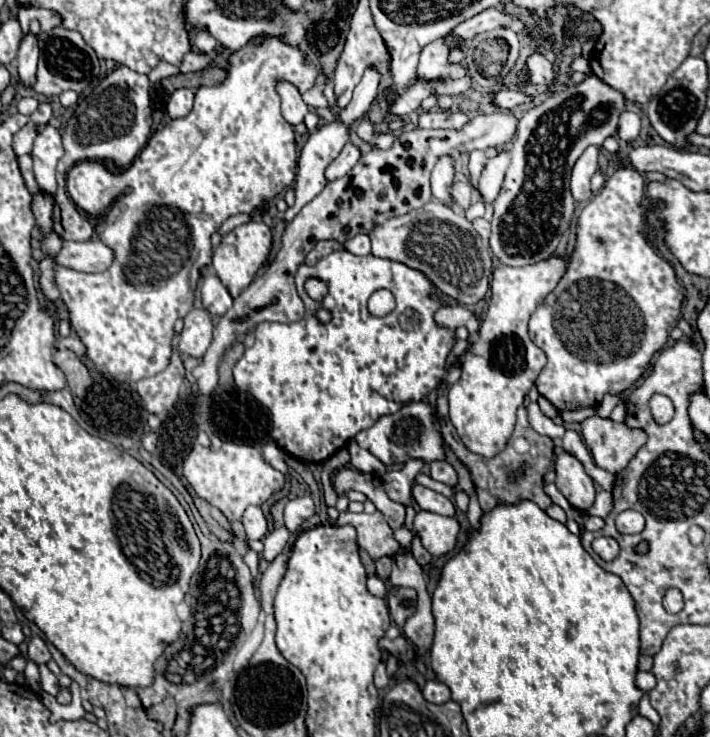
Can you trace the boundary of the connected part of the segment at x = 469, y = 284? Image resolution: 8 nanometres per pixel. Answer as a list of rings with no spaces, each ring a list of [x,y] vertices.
[[[431,200],[425,206],[411,210],[409,214],[389,218],[369,232],[371,252],[379,258],[389,258],[421,270],[443,294],[449,298],[473,306],[481,302],[489,290],[489,276],[493,270],[493,254],[475,232],[473,224],[451,206]]]

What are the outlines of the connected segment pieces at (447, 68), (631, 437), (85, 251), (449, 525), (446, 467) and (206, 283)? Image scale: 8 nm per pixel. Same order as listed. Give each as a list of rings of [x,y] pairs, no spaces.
[[[439,38],[421,50],[421,60],[417,66],[417,78],[421,80],[457,80],[467,74],[461,64],[451,64],[449,54],[453,48],[459,48],[463,40],[447,42],[447,38]]]
[[[591,416],[581,422],[581,432],[595,464],[611,474],[621,472],[635,452],[647,442],[643,430],[631,430],[625,424],[599,416]]]
[[[99,240],[63,242],[63,248],[55,256],[57,264],[79,272],[103,272],[111,260],[113,252]]]
[[[417,512],[413,520],[413,528],[419,532],[423,548],[433,556],[445,556],[457,546],[457,536],[459,536],[459,522],[455,518],[431,514],[431,512]]]
[[[431,462],[429,468],[431,468],[431,474],[429,476],[433,480],[443,482],[443,484],[447,484],[451,488],[457,484],[457,472],[453,470],[453,466],[449,462]]]
[[[209,272],[209,274],[203,278],[201,296],[203,296],[203,306],[205,306],[205,310],[209,310],[213,316],[223,316],[223,314],[229,310],[231,302],[233,302],[229,290],[221,284],[221,280],[219,280],[213,272]]]

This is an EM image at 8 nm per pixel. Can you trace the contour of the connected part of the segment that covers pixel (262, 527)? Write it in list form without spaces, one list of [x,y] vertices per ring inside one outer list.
[[[249,506],[243,514],[243,526],[245,532],[249,536],[249,540],[261,540],[265,538],[267,530],[269,530],[269,522],[263,514],[263,510],[259,506]]]

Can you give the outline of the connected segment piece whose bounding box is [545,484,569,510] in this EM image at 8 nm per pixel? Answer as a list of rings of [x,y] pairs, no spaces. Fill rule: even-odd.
[[[547,484],[547,486],[545,486],[545,492],[547,492],[547,496],[549,496],[552,502],[555,502],[557,506],[561,506],[561,508],[565,508],[565,510],[569,508],[567,499],[557,490],[557,488],[555,488],[555,486],[553,486],[553,484]]]

